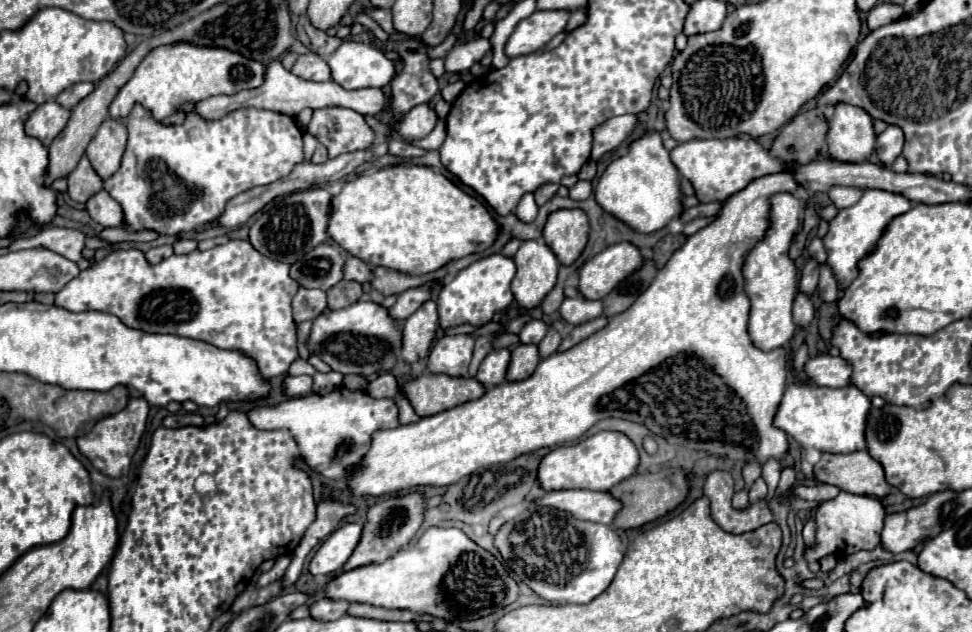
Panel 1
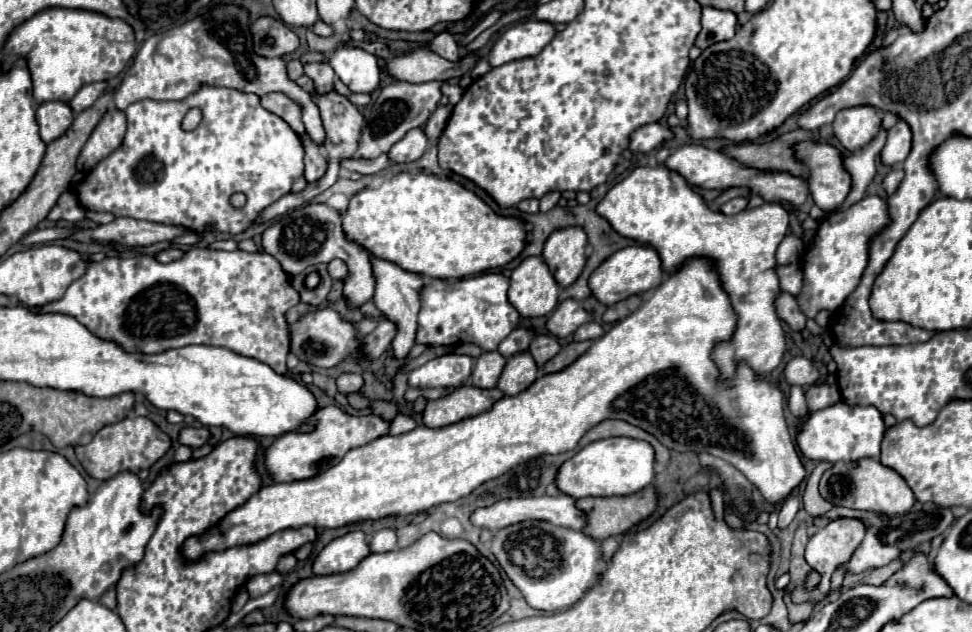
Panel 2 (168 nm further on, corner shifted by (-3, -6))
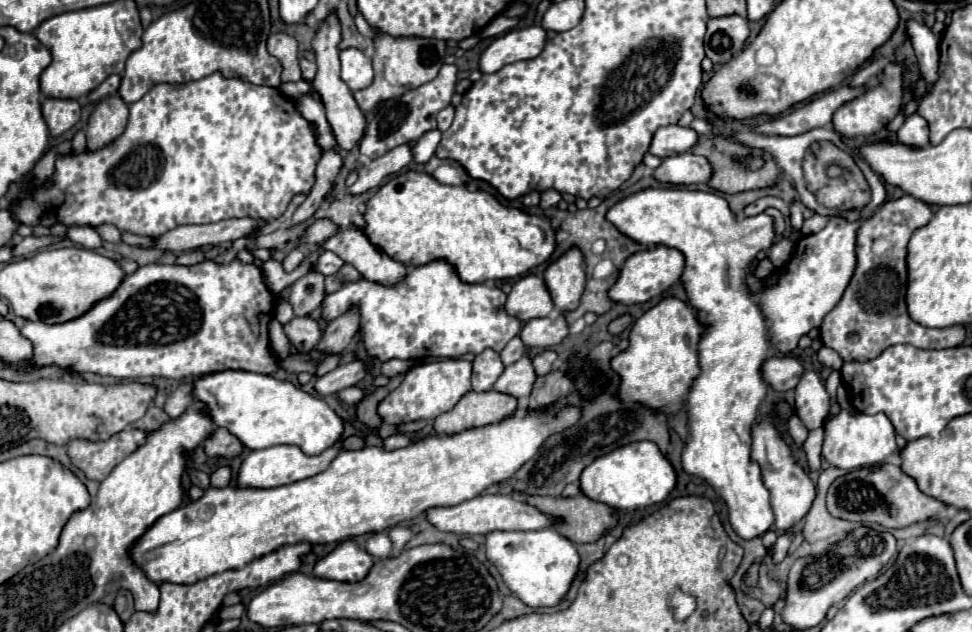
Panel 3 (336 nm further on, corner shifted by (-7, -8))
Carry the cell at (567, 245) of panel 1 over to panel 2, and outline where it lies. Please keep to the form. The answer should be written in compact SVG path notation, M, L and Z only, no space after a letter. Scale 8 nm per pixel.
M581 227L557 229L543 247L543 259L559 287L569 287L577 281L585 267L587 235Z

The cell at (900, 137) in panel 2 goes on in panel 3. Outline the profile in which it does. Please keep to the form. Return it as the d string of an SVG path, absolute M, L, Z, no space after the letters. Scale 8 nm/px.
M913 113L905 119L903 127L897 131L897 141L915 149L925 149L929 147L929 129L927 129L927 121Z

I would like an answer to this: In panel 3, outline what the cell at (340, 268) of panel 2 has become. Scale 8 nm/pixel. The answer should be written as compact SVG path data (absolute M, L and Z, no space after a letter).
M325 251L325 253L319 257L319 265L317 265L315 271L323 273L323 275L335 275L343 265L345 265L345 261L343 261L337 253Z

